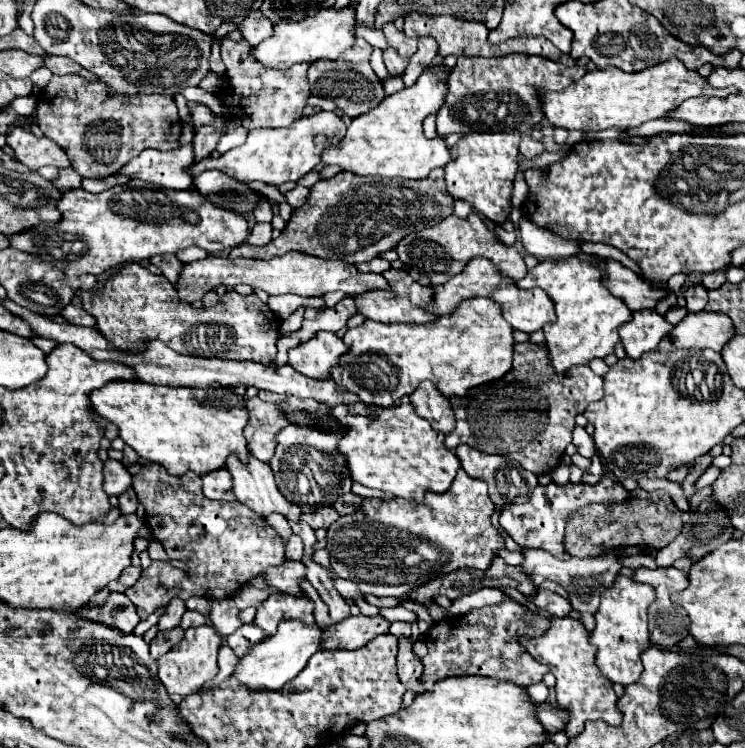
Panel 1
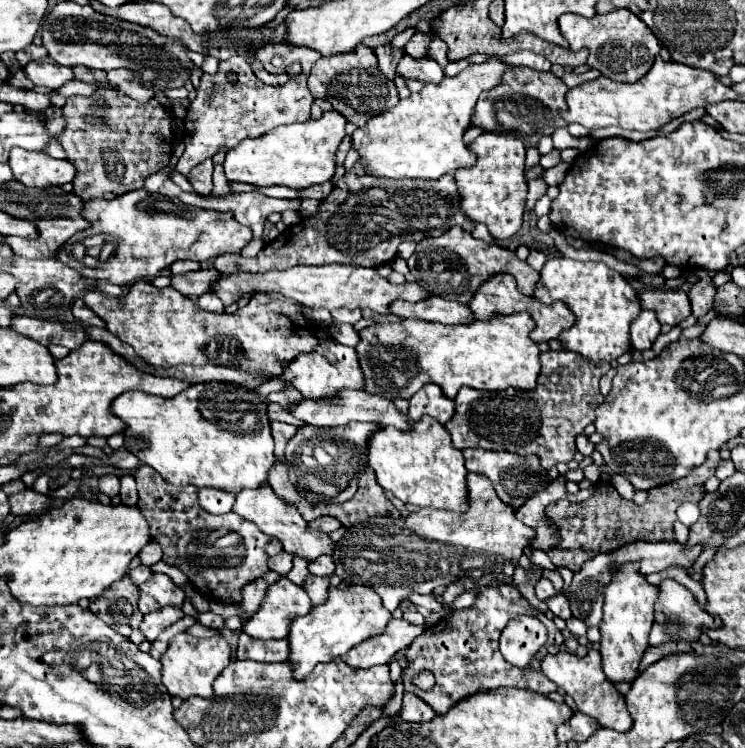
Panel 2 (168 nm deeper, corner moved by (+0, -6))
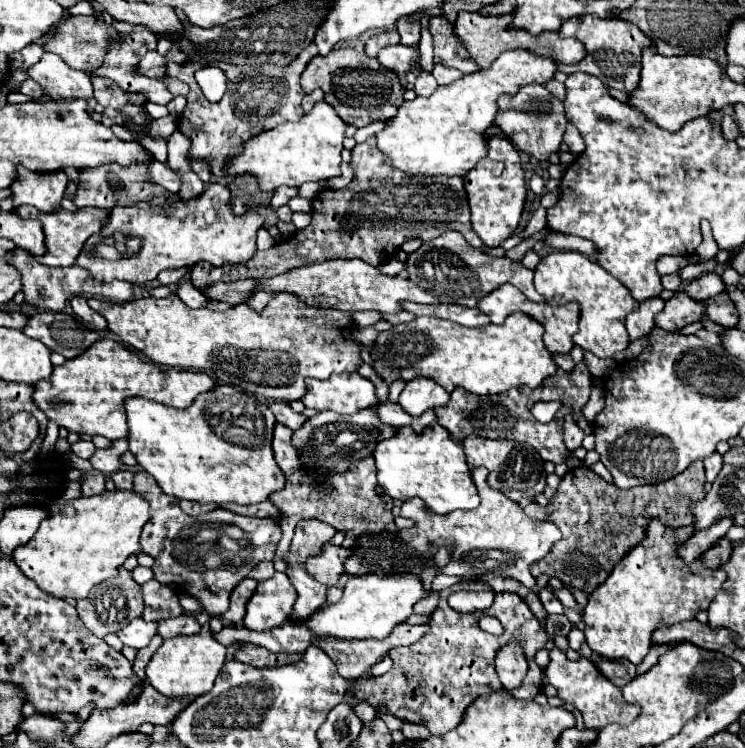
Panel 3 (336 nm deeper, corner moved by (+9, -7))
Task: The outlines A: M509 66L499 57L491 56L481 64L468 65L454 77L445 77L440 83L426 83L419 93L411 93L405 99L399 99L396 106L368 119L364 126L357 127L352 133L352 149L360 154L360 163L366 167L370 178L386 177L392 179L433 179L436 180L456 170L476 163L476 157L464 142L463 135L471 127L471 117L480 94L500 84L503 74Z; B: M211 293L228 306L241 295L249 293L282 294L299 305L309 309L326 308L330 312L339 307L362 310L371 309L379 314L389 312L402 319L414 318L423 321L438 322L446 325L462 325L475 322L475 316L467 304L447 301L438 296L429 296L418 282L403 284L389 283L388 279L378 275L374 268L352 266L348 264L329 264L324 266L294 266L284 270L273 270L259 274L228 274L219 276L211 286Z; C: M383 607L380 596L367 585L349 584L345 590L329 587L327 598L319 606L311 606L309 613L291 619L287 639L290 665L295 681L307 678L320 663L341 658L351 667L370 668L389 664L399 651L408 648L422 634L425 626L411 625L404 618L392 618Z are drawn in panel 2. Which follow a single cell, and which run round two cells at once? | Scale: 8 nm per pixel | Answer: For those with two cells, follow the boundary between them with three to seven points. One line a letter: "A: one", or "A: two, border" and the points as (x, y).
A: one
B: two, border (429, 296), (418, 301), (397, 299), (388, 307), (389, 311)
C: two, border (392, 618), (381, 633), (365, 638), (340, 657)

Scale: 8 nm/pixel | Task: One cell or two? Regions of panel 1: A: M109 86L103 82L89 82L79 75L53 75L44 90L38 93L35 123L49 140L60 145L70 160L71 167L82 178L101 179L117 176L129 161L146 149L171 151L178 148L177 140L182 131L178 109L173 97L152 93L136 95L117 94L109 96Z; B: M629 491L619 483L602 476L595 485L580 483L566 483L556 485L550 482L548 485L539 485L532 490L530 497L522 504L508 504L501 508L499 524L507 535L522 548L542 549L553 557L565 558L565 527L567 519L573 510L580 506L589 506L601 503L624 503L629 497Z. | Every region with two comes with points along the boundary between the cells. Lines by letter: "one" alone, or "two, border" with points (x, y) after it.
A: one
B: one

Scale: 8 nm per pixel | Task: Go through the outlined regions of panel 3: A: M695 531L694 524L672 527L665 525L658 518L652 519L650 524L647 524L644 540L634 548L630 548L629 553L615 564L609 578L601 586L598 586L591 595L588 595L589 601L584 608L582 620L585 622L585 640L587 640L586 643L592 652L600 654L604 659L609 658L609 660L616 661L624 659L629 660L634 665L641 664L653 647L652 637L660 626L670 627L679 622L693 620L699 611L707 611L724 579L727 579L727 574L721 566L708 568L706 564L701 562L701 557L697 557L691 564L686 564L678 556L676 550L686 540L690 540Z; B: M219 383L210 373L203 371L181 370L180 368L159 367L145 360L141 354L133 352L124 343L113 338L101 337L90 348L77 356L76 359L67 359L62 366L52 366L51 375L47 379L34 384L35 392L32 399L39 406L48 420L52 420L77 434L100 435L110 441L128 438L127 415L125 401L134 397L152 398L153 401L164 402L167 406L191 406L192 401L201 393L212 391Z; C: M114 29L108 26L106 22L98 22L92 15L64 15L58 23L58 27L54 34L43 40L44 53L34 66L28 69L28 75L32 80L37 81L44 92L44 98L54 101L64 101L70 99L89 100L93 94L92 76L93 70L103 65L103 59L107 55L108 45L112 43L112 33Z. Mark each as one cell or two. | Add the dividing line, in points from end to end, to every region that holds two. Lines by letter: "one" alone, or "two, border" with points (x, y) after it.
A: one
B: one
C: two, border (46, 52), (56, 53), (75, 69), (85, 71), (88, 74)

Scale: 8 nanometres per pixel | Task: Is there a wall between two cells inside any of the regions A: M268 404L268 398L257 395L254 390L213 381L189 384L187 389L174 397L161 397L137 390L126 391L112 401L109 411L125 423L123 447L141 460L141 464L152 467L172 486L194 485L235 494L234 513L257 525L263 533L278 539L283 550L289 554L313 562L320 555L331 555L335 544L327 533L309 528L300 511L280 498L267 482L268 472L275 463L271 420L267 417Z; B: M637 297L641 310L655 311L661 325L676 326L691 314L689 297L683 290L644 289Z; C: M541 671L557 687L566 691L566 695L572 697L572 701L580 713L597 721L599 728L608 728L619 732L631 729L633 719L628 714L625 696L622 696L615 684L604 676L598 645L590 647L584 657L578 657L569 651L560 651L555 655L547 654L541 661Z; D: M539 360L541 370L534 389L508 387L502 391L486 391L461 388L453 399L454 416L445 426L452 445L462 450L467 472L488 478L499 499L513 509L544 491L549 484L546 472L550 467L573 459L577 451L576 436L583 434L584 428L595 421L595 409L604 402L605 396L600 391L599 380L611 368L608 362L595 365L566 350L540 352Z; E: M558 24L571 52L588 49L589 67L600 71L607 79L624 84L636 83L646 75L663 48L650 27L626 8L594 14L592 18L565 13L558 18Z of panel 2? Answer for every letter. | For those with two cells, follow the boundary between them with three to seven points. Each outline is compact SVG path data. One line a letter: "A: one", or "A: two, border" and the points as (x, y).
A: two, border (266, 482), (263, 482), (254, 489), (241, 489), (235, 494)
B: one
C: one
D: two, border (462, 450), (480, 447), (521, 455), (534, 454), (546, 471)
E: one

